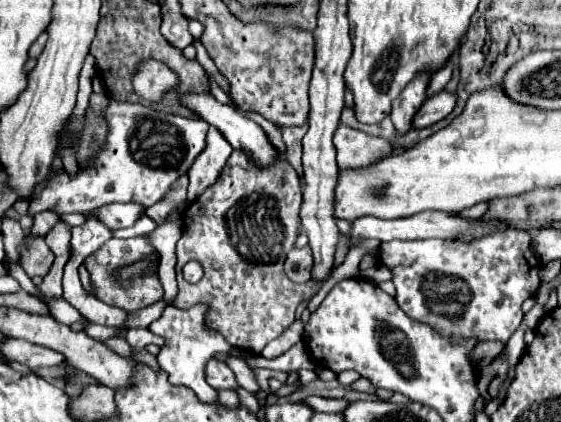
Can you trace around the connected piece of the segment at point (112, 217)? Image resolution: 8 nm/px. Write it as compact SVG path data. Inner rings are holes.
M123 202L123 204L107 204L107 206L101 206L97 208L97 216L113 230L119 230L119 228L129 228L133 226L143 214L145 214L145 206L139 206L135 202Z

